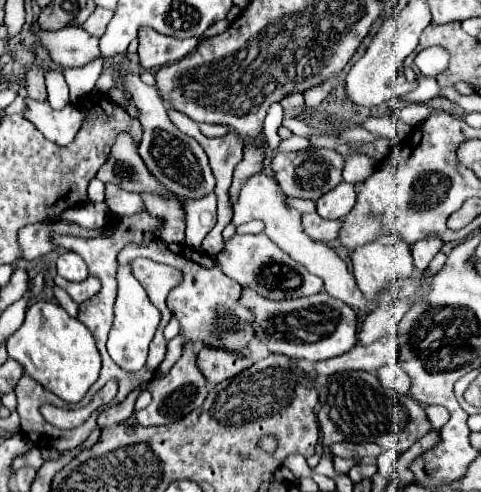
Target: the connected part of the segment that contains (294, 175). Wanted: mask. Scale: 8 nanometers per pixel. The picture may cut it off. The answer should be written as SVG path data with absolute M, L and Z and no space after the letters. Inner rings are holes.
M312 150L304 154L276 154L270 166L274 172L274 180L278 180L284 196L318 200L322 194L330 192L342 182L342 162L342 156L334 150Z

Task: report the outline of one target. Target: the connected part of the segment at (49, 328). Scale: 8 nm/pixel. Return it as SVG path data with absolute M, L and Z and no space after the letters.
M44 300L32 302L30 308L26 310L26 318L22 326L8 338L6 348L8 348L8 354L24 366L24 372L28 376L32 376L46 390L54 392L66 402L80 402L84 394L88 392L88 388L96 382L98 372L100 372L100 354L98 354L92 332L86 326L82 326L82 322L78 322L76 318L70 318L66 310L60 308L56 302L44 302Z

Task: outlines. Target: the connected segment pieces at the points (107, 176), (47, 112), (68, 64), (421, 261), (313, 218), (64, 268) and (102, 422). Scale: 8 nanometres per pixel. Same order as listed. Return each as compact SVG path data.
M120 134L112 148L112 156L96 174L102 182L114 182L124 190L132 192L160 192L166 194L166 188L154 180L154 176L144 166L138 156L138 146L128 134Z
M26 98L26 118L54 144L66 146L72 142L80 126L86 120L86 112L80 106L68 104L62 110L52 110L48 102Z
M34 24L34 36L50 52L54 64L62 68L82 68L102 56L98 48L98 38L90 36L82 28L66 26L58 32L42 32Z
M426 236L426 238L418 240L418 244L412 244L410 252L414 258L414 268L418 272L422 272L430 264L430 260L440 252L440 248L442 248L442 240L434 238L434 236Z
M306 214L306 216L302 216L304 232L312 240L318 240L318 242L336 240L338 234L340 234L342 224L344 224L344 220L324 220L318 214Z
M62 252L58 256L58 274L64 276L70 282L82 282L88 278L88 268L86 262L74 254L74 252Z
M144 382L144 384L142 384L142 388L136 388L134 392L130 392L130 396L126 396L126 400L124 400L122 404L118 404L118 406L110 406L110 408L102 410L102 412L98 414L98 426L100 426L100 428L104 428L104 426L116 424L116 422L124 422L126 418L130 418L130 416L132 416L132 412L134 412L136 398L138 398L146 388L148 388L148 384Z

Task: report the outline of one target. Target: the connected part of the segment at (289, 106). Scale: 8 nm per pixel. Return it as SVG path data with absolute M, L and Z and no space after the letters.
M290 94L280 104L284 110L302 110L304 108L304 96L302 94Z

